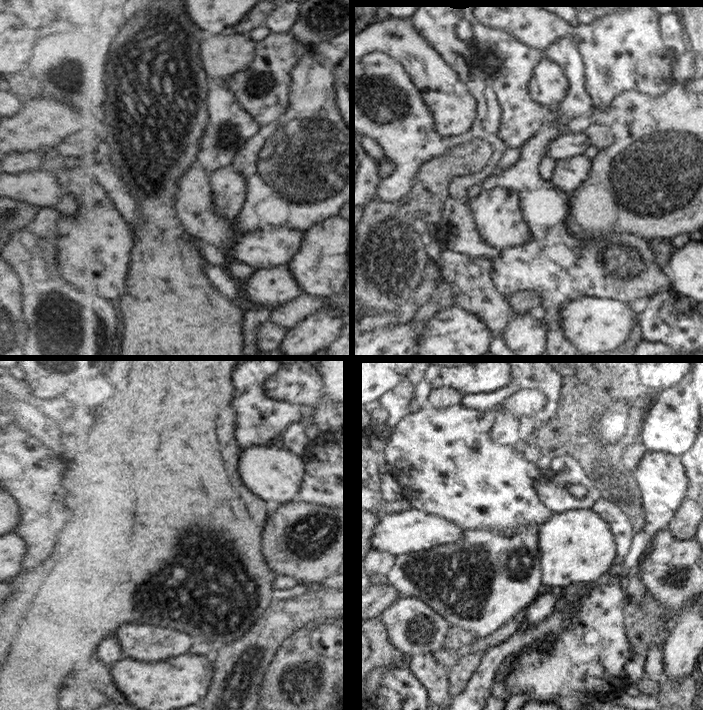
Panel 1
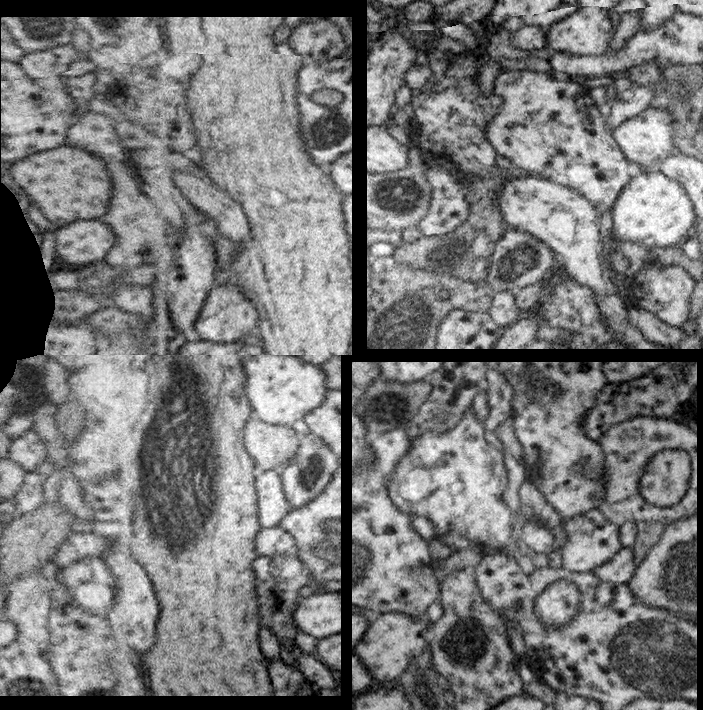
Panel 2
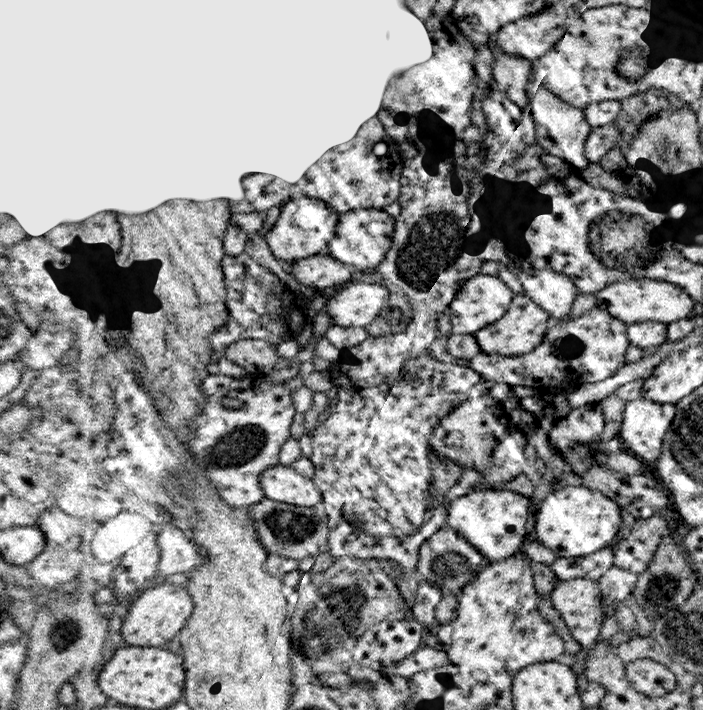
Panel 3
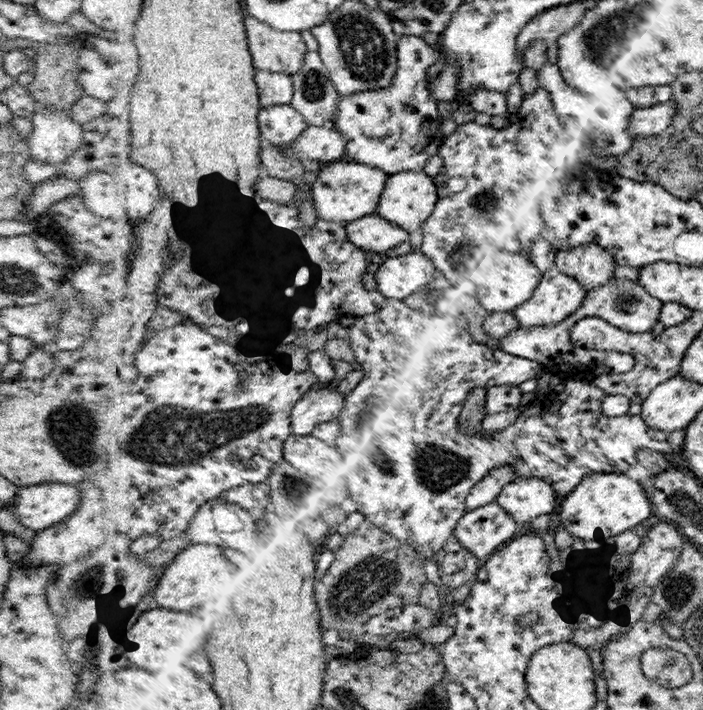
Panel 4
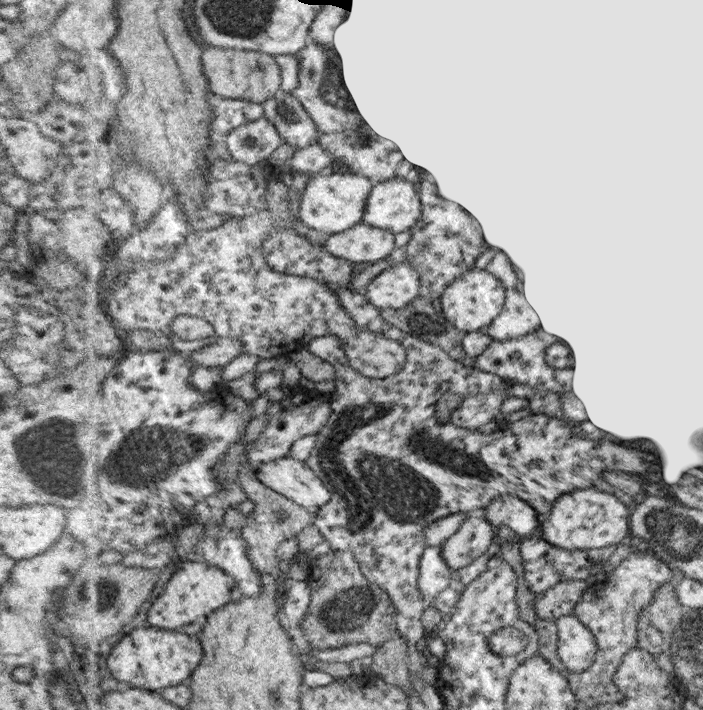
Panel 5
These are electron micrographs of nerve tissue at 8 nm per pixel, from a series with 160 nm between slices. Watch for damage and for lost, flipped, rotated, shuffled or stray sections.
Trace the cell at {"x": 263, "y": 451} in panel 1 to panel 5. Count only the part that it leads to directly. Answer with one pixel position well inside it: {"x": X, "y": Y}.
{"x": 296, "y": 479}

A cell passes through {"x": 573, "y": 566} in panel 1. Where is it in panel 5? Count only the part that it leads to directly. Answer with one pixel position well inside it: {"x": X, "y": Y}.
{"x": 586, "y": 520}

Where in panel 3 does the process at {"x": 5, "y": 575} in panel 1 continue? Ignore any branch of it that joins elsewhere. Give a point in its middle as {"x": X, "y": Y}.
{"x": 19, "y": 546}

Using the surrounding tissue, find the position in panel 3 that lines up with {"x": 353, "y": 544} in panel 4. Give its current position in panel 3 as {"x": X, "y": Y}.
{"x": 332, "y": 564}

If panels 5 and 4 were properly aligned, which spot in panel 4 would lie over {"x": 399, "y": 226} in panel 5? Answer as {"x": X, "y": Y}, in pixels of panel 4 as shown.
{"x": 428, "y": 209}

